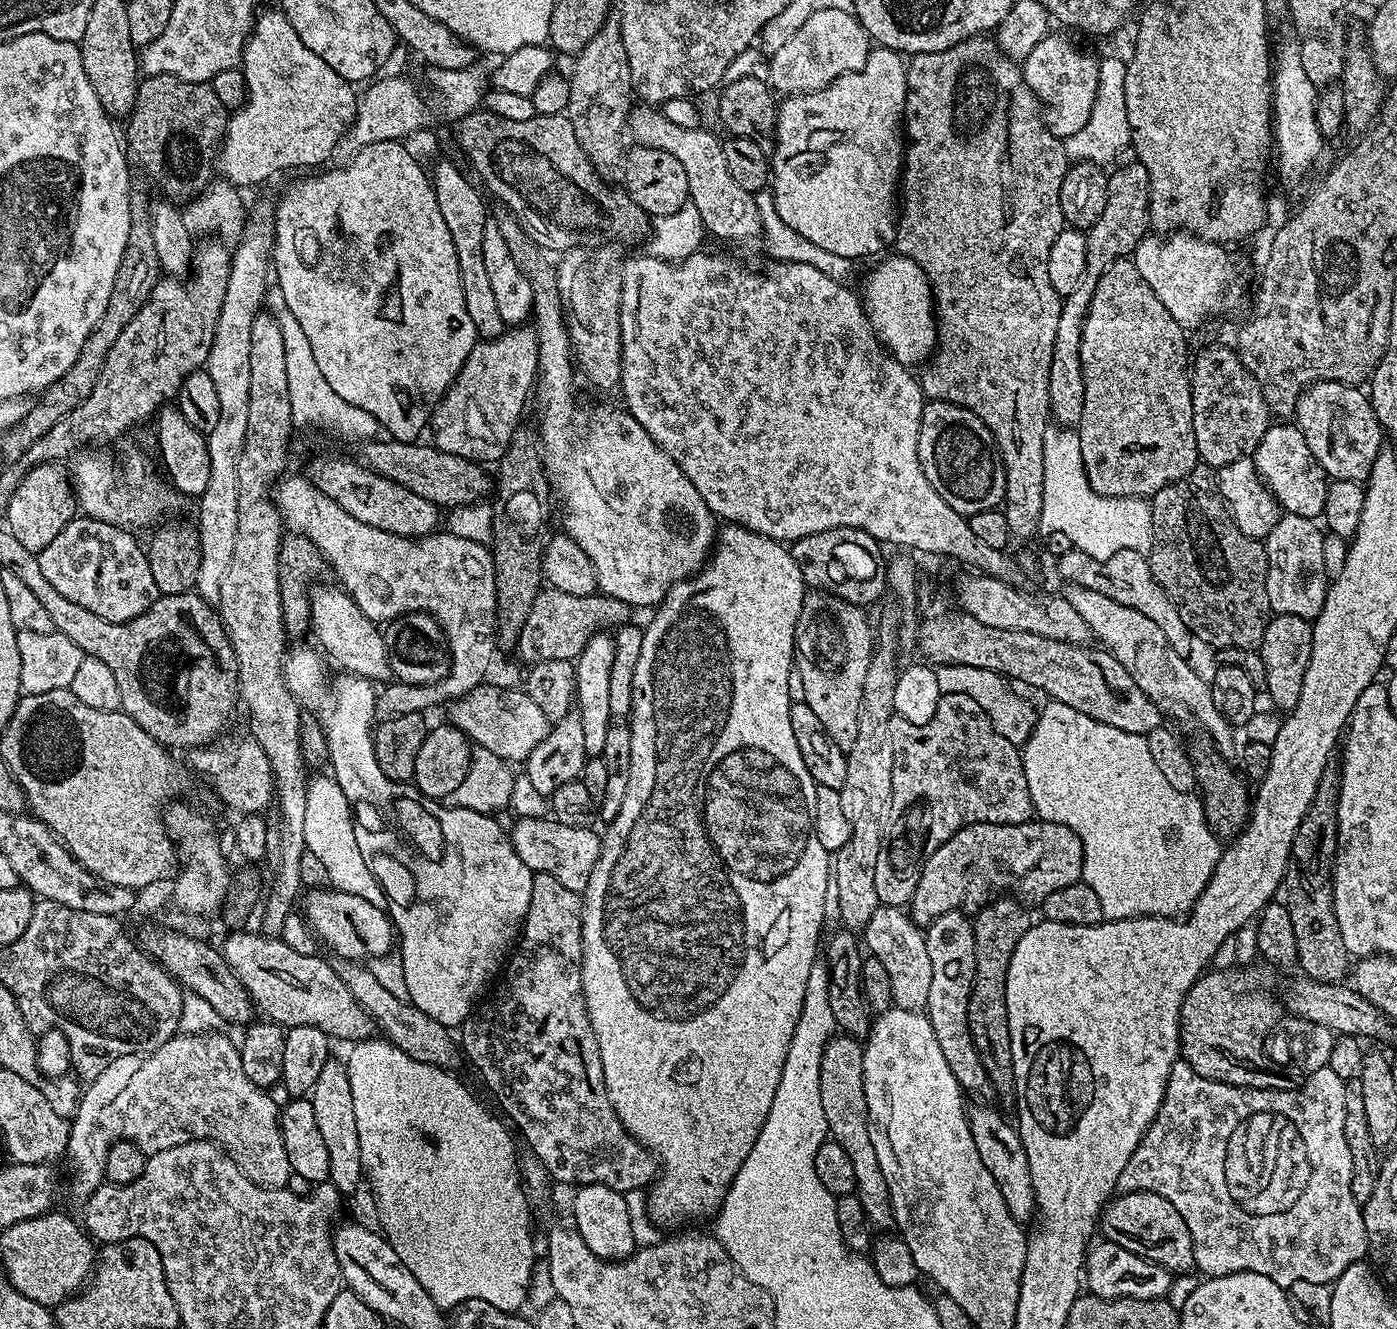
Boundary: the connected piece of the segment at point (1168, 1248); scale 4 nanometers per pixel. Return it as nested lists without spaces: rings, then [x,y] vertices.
[[[1125,1192],[1109,1200],[1100,1213],[1098,1232],[1103,1239],[1143,1256],[1167,1272],[1179,1274],[1196,1268],[1194,1242],[1182,1214],[1157,1192]]]

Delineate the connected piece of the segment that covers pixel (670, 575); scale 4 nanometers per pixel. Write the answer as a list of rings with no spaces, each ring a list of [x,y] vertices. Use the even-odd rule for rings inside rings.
[[[550,263],[548,264],[532,264],[527,265],[528,281],[532,283],[532,311],[531,315],[536,316],[536,324],[534,323],[534,331],[537,336],[537,370],[535,391],[540,391],[540,397],[536,400],[536,408],[540,411],[540,428],[538,427],[538,443],[542,449],[544,472],[548,478],[548,482],[554,489],[555,495],[560,495],[560,500],[564,503],[564,524],[567,535],[574,538],[574,542],[578,542],[578,546],[582,546],[582,550],[586,550],[586,558],[590,558],[590,562],[594,562],[594,570],[596,571],[596,587],[603,595],[612,596],[616,600],[621,600],[632,605],[633,608],[651,608],[660,603],[664,596],[670,591],[674,585],[680,580],[686,580],[689,576],[700,571],[709,559],[710,553],[714,548],[714,541],[718,536],[718,520],[717,517],[708,509],[708,504],[702,498],[702,494],[698,494],[698,490],[694,486],[694,482],[690,482],[690,478],[686,478],[686,474],[682,474],[682,470],[674,462],[674,458],[670,458],[670,454],[666,454],[654,442],[654,438],[650,438],[650,434],[644,429],[640,423],[632,417],[623,407],[617,408],[596,408],[587,416],[584,412],[576,409],[576,388],[572,385],[572,372],[574,376],[574,357],[572,355],[572,343],[568,337],[568,327],[564,325],[564,306],[560,303],[560,295],[558,294],[558,286],[556,285],[556,270]],[[674,507],[676,520],[668,520],[664,516],[666,508]]]

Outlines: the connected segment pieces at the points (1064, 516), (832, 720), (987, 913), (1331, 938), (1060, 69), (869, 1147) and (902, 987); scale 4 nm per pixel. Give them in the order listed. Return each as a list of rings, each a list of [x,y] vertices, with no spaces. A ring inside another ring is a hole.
[[[1068,426],[1044,431],[1041,525],[1048,532],[1061,531],[1081,552],[1105,560],[1129,548],[1145,554],[1152,550],[1152,506],[1134,496],[1101,496],[1093,490],[1082,462],[1079,435]]]
[[[812,590],[804,597],[802,614],[798,614],[796,637],[794,638],[794,670],[800,679],[800,692],[803,703],[814,710],[818,722],[830,734],[830,738],[845,753],[853,745],[858,731],[858,702],[861,701],[862,684],[865,681],[866,670],[870,667],[874,645],[874,628],[868,625],[868,616],[859,603],[852,603],[836,596],[833,592]]]
[[[996,898],[991,902],[984,905],[979,912],[975,913],[972,920],[972,929],[974,930],[974,982],[972,983],[972,989],[970,990],[970,1006],[968,1007],[968,1025],[970,1026],[970,1034],[972,1035],[972,1041],[974,1046],[978,1050],[978,1058],[982,1058],[982,1066],[986,1070],[986,1074],[990,1078],[992,1083],[993,1093],[1000,1100],[1008,1106],[1015,1105],[1016,1102],[1016,1083],[1014,1082],[1014,1074],[1012,1073],[1012,1055],[1010,1054],[1010,1026],[1008,1025],[1008,1015],[1006,1014],[1006,974],[1008,973],[1008,967],[1010,966],[1010,958],[1014,954],[1014,946],[1018,946],[1018,942],[1022,938],[1022,934],[1026,934],[1026,930],[1030,926],[1030,919],[1028,920],[1028,912],[1023,903],[1019,899],[1011,898],[1012,900],[1000,900],[1004,898]]]
[[[1329,762],[1322,770],[1322,778],[1318,782],[1318,790],[1306,810],[1306,818],[1302,818],[1302,826],[1294,834],[1292,858],[1284,871],[1282,885],[1282,903],[1290,914],[1290,923],[1294,925],[1294,942],[1298,942],[1298,958],[1296,964],[1303,975],[1310,980],[1322,984],[1339,985],[1343,976],[1350,972],[1350,957],[1342,942],[1342,934],[1338,930],[1338,922],[1334,914],[1332,901],[1332,861],[1336,859],[1336,827],[1338,826],[1338,798],[1340,797],[1340,766]]]
[[[1047,34],[1033,46],[1022,61],[1024,80],[1041,101],[1052,99],[1050,127],[1057,136],[1065,138],[1076,134],[1091,118],[1091,108],[1099,88],[1100,60],[1083,52],[1072,40],[1064,36]]]
[[[836,1034],[824,1045],[820,1058],[819,1094],[829,1137],[842,1147],[851,1160],[856,1182],[855,1195],[867,1225],[880,1230],[878,1232],[891,1231],[895,1227],[895,1220],[889,1190],[873,1143],[870,1142],[864,1086],[864,1049],[859,1039],[847,1034]]]
[[[879,906],[862,927],[862,944],[890,974],[890,994],[893,1005],[902,1010],[919,1012],[927,1009],[930,998],[930,954],[926,954],[925,929],[912,921],[911,915],[900,906]]]

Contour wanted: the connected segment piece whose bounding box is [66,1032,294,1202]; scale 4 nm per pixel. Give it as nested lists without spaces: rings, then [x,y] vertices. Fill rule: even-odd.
[[[218,1032],[177,1034],[149,1053],[116,1056],[101,1067],[95,1079],[89,1081],[88,1088],[83,1089],[76,1113],[70,1120],[66,1154],[76,1164],[70,1190],[78,1202],[88,1200],[105,1181],[106,1155],[110,1146],[132,1132],[142,1134],[139,1146],[146,1156],[190,1141],[207,1140],[223,1148],[255,1184],[261,1184],[263,1188],[287,1185],[294,1173],[282,1142],[278,1104],[276,1108],[275,1102],[268,1097],[269,1093],[246,1078],[240,1049],[228,1039],[227,1035]]]

